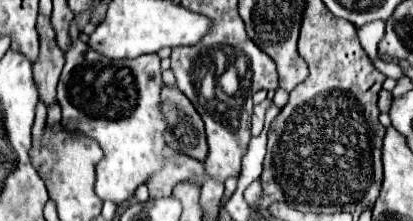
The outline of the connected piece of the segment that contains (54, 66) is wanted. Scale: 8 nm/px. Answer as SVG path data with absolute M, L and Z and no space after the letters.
M38 18L38 34L40 34L40 58L34 64L34 82L40 94L40 100L46 106L56 104L56 84L64 66L64 54L54 44L54 28L50 20Z

